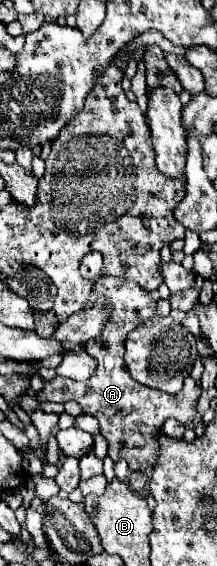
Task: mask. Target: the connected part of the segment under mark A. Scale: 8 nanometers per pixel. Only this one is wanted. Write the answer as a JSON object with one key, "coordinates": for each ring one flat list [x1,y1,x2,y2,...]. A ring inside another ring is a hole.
{"coordinates":[[102,276,92,288,88,304,92,304,94,298,98,298,98,294,106,294,106,298,110,298,112,302,112,308,110,308,110,322,106,324,106,330,102,330,98,340,90,340,86,348,86,352,98,362,94,376,86,382,54,378,50,382,44,382,44,388,36,394,40,402,76,400,82,406,84,414,92,414,94,418,98,418,100,434,106,438,108,456,114,462,126,460,130,470,148,470,154,466,154,458,158,458,158,444,154,442,154,430,160,430,166,418,176,418,184,426,192,426,192,422,196,420,196,400,200,396,200,386,192,378,186,378,184,388,178,394,166,394,134,382,126,372,124,342,126,336,142,320,156,316,158,296,146,292,142,286,130,282,128,278,116,278,116,276]]}

